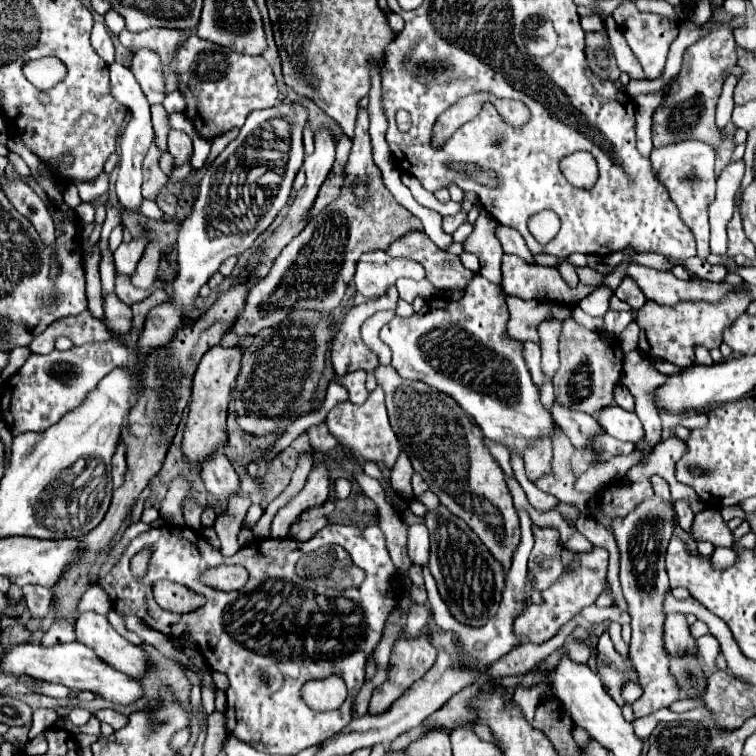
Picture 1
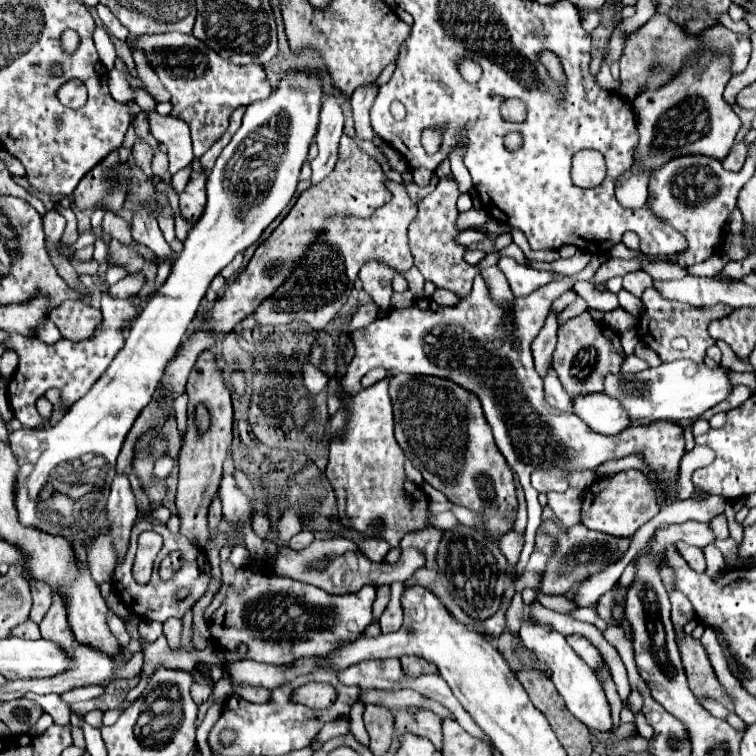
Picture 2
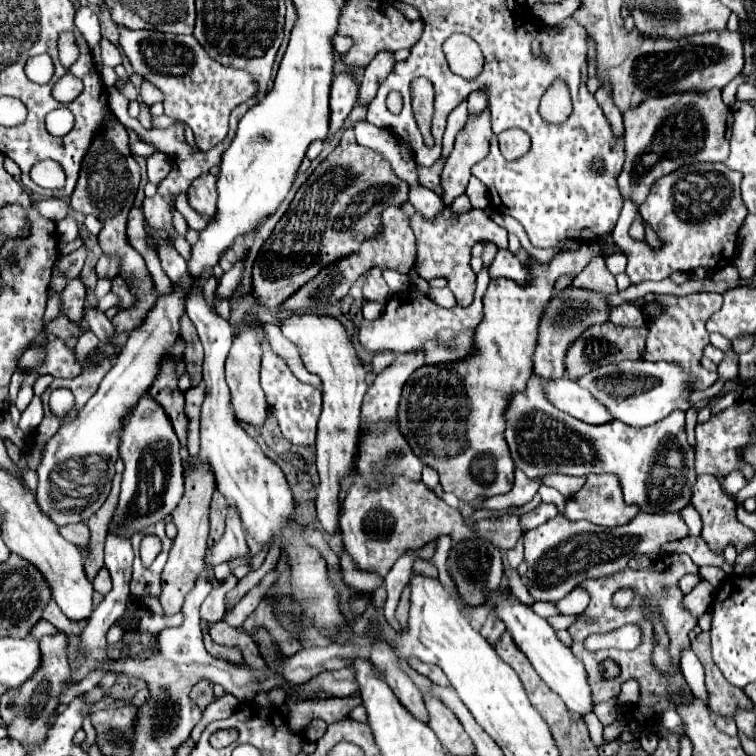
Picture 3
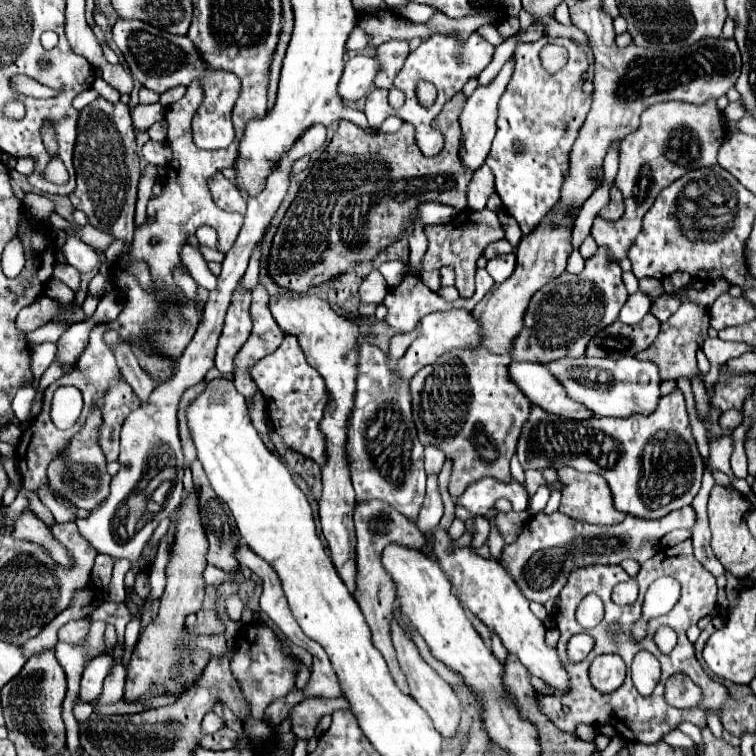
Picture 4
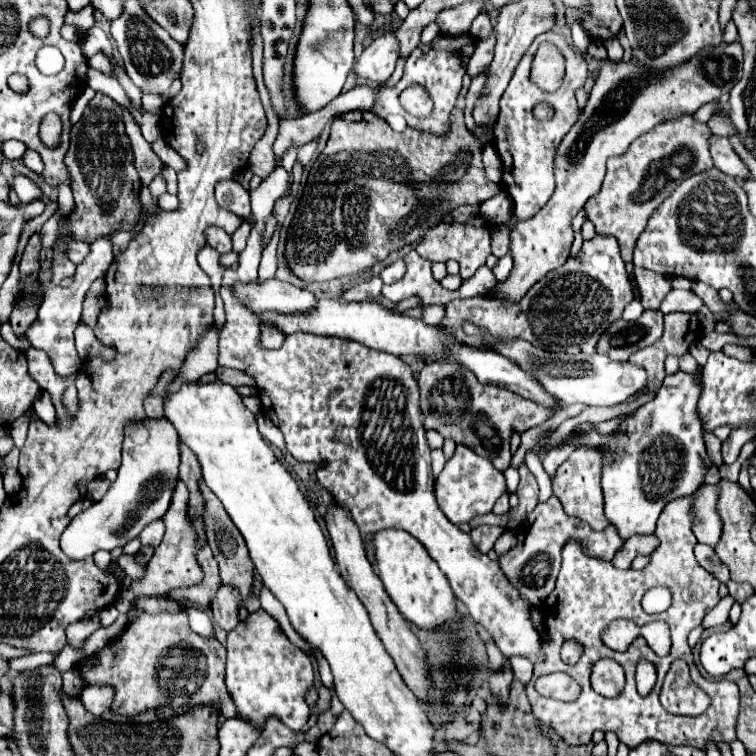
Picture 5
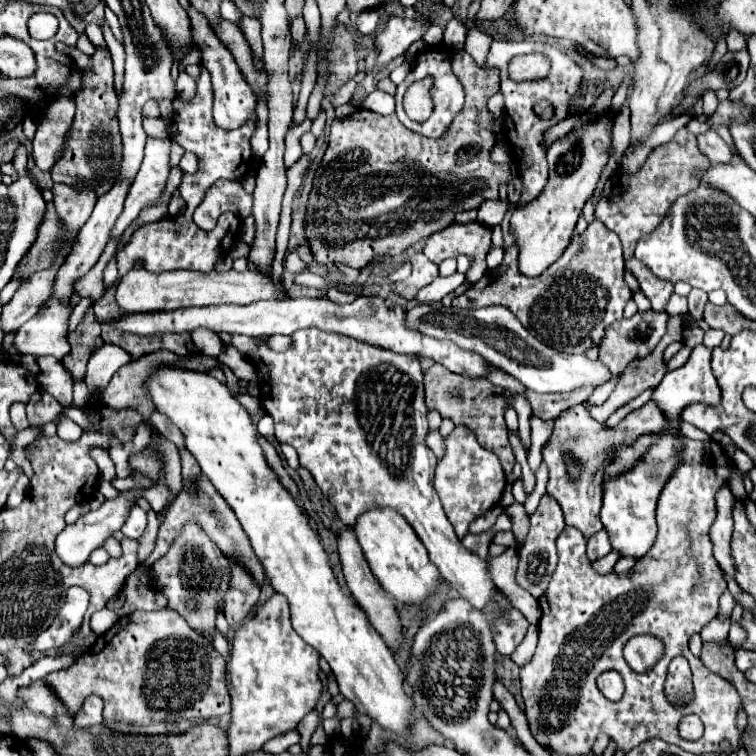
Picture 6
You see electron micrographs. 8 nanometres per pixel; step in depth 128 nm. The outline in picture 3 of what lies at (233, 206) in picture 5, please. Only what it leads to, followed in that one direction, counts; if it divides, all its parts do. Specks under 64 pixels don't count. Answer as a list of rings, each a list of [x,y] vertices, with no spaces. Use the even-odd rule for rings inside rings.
[[[204,174],[196,178],[188,190],[188,204],[204,218],[216,214],[216,176]]]

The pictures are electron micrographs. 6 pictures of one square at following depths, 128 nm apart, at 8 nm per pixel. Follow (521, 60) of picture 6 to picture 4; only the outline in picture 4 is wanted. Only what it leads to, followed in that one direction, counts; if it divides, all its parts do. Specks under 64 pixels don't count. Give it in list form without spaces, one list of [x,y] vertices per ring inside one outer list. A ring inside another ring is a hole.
[[[546,44],[540,52],[542,56],[542,66],[548,70],[548,72],[558,72],[564,64],[566,64],[566,58],[568,58],[568,52],[566,48],[562,46],[554,46],[554,44]]]

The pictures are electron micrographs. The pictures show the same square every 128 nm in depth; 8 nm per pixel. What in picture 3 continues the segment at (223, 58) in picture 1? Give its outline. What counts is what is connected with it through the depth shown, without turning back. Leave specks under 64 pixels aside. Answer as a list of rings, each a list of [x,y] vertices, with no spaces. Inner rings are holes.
[[[120,30],[120,46],[134,72],[156,84],[164,94],[164,114],[186,122],[200,150],[210,150],[228,134],[230,112],[244,100],[256,96],[258,84],[252,74],[222,66],[212,60],[194,36],[178,36],[150,30]]]

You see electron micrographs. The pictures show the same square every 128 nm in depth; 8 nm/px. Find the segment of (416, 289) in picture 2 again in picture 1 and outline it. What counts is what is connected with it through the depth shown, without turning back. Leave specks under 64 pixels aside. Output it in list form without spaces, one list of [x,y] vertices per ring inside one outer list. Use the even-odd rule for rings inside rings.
[[[376,250],[376,252],[366,252],[360,256],[354,282],[356,290],[366,296],[366,298],[378,298],[382,296],[390,284],[394,284],[398,278],[412,278],[412,280],[422,280],[424,278],[424,268],[422,264],[416,264],[414,260],[404,260],[404,258],[390,258],[386,252]]]

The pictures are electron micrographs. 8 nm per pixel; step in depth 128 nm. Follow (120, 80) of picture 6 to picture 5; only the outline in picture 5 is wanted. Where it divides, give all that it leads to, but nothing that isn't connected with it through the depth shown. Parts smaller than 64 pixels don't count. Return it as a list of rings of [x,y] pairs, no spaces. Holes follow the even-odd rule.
[[[122,110],[124,112],[124,124],[126,124],[126,134],[132,142],[132,148],[134,148],[134,164],[136,164],[136,170],[140,174],[140,180],[142,180],[142,186],[148,186],[162,170],[162,162],[160,158],[152,152],[150,144],[140,136],[140,130],[136,126],[136,122],[130,118],[128,110]]]

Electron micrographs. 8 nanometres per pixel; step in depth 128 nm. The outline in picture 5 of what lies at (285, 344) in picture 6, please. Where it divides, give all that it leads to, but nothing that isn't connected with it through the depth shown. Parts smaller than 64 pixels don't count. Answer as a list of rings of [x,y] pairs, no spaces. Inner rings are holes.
[[[268,322],[260,324],[260,342],[268,350],[280,348],[280,330]]]

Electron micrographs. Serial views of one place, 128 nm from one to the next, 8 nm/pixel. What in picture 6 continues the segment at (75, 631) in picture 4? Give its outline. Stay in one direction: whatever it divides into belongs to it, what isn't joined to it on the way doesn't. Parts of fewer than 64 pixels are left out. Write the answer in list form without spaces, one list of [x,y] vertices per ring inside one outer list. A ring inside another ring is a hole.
[[[104,608],[104,610],[100,610],[100,612],[94,612],[92,614],[92,620],[90,620],[90,628],[92,628],[92,632],[94,634],[104,634],[108,628],[112,628],[112,624],[118,620],[118,616],[116,616],[116,612],[112,612],[112,610],[108,610],[108,608]]]

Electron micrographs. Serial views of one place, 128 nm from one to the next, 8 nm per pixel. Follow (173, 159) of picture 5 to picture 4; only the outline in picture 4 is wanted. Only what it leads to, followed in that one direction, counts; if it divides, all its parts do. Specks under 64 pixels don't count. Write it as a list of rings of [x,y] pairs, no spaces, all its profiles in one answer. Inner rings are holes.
[[[148,140],[144,146],[142,146],[142,156],[154,164],[154,166],[166,166],[170,162],[170,148],[166,142],[152,142]]]

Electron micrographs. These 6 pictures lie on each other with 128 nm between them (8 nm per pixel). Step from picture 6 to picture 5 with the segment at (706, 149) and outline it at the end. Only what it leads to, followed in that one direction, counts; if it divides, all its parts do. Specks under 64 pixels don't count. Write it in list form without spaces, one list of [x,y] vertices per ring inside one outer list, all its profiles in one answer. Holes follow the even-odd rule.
[[[712,136],[710,138],[710,154],[714,160],[714,166],[726,174],[732,174],[738,180],[750,178],[748,166],[740,160],[740,156],[734,152],[732,144],[728,138],[722,136]]]

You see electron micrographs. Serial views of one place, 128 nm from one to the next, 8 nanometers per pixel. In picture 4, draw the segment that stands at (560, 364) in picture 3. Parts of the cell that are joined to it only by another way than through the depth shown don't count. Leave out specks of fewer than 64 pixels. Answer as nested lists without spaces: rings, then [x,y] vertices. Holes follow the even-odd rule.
[[[600,246],[596,256],[586,262],[582,274],[574,276],[564,272],[556,280],[548,282],[540,292],[536,292],[524,316],[526,328],[516,338],[512,348],[512,358],[518,362],[546,364],[564,356],[582,356],[592,336],[618,318],[626,298],[628,292],[622,282],[622,270],[616,262],[608,260],[606,248]]]

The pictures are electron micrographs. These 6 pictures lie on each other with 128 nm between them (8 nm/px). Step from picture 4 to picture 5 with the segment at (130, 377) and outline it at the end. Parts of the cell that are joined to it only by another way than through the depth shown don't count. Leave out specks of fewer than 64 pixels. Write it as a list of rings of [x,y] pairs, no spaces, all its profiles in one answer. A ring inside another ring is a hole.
[[[152,392],[144,398],[144,408],[146,408],[146,416],[162,416],[164,414],[164,402],[160,396],[154,396]]]

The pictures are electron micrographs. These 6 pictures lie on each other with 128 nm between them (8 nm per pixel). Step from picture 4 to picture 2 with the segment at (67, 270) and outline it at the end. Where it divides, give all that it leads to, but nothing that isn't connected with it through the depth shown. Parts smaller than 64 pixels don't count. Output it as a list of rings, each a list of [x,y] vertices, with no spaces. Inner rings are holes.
[[[64,302],[60,308],[52,310],[48,316],[56,328],[60,330],[62,338],[72,342],[82,342],[94,336],[98,324],[102,322],[100,310],[88,308],[86,302]]]

